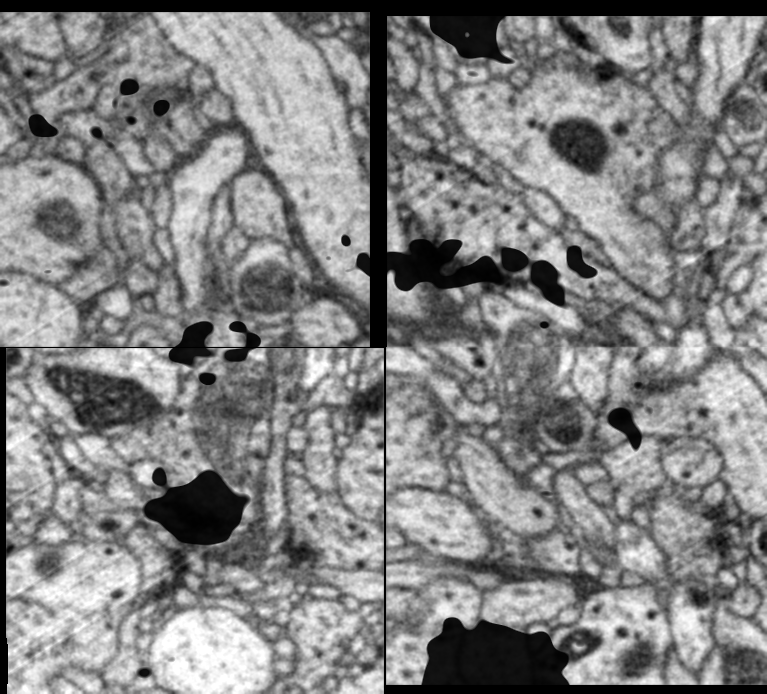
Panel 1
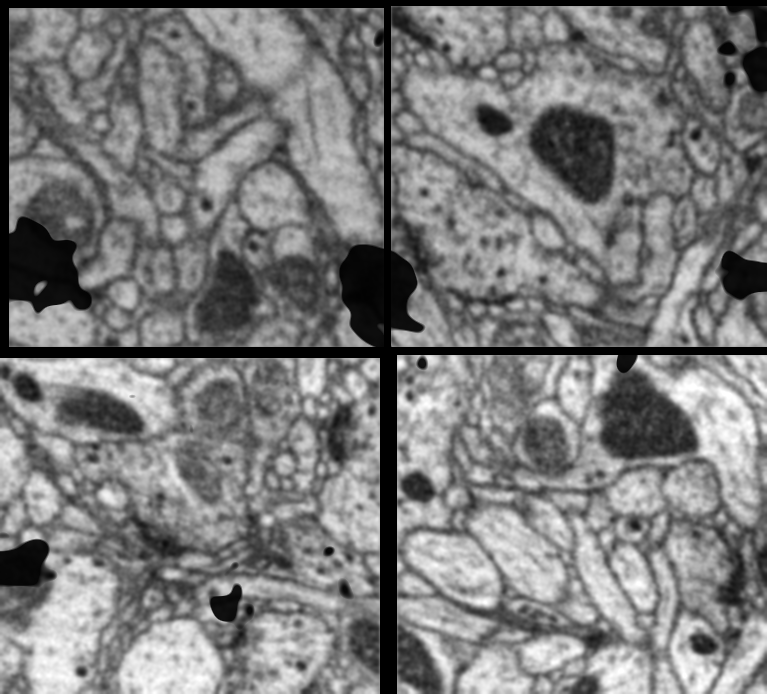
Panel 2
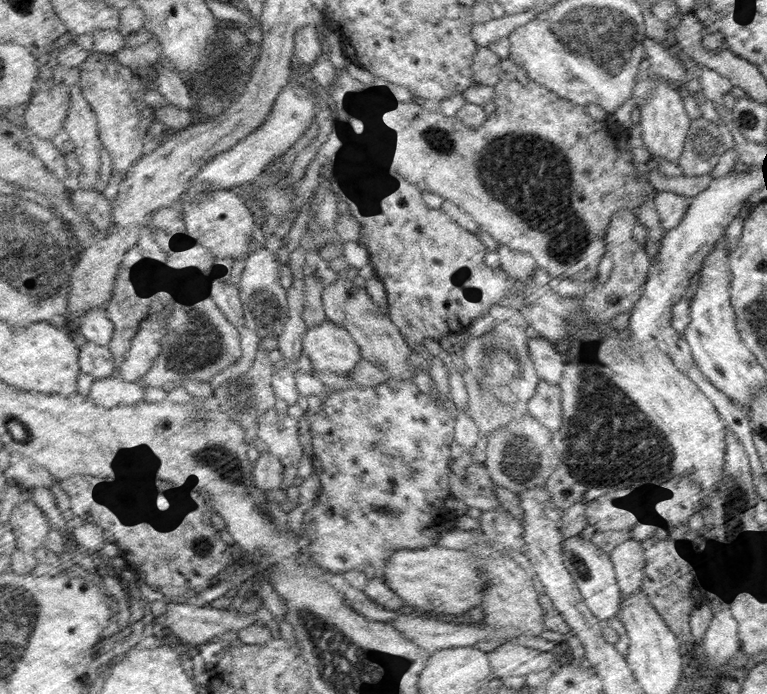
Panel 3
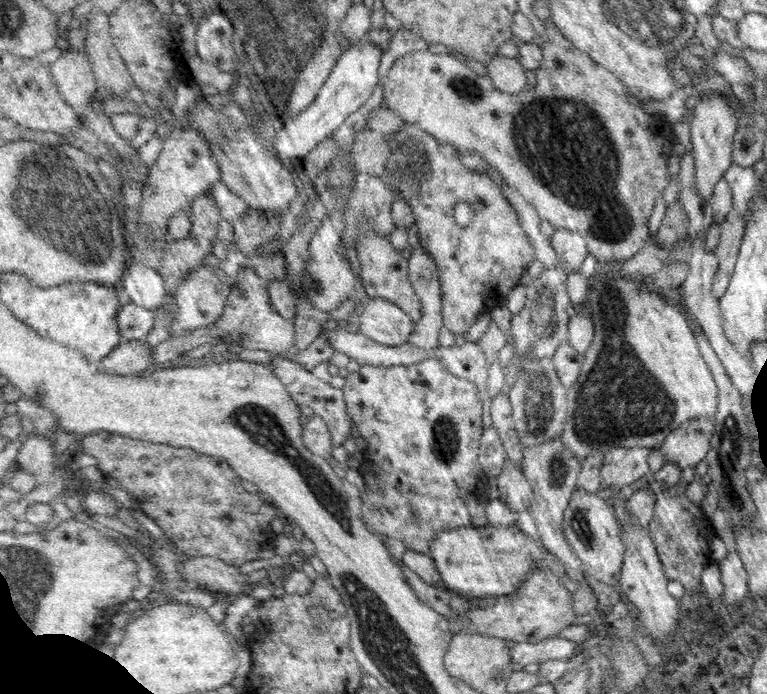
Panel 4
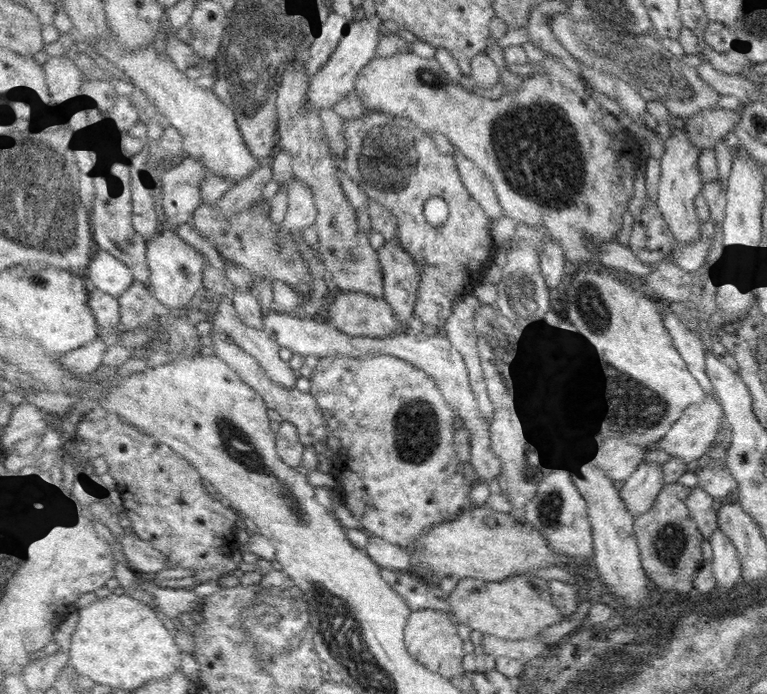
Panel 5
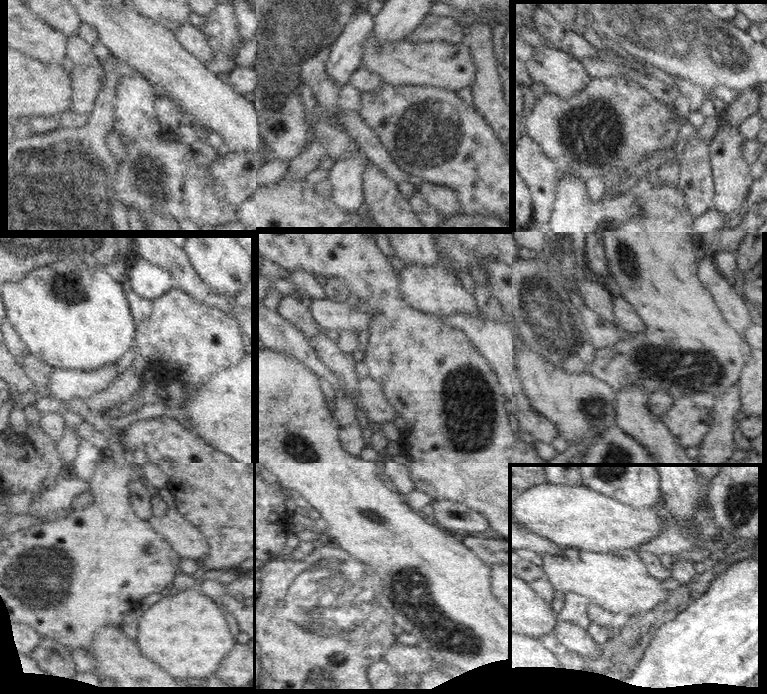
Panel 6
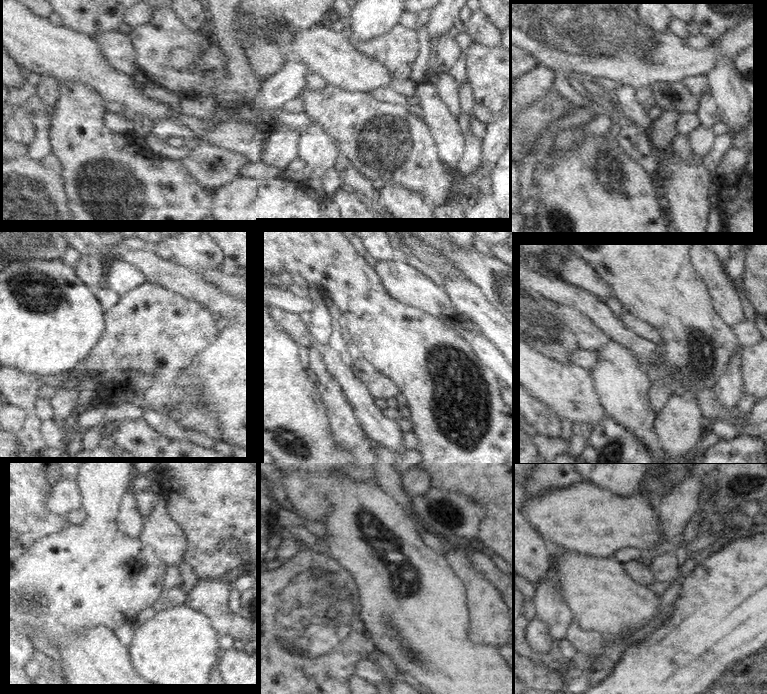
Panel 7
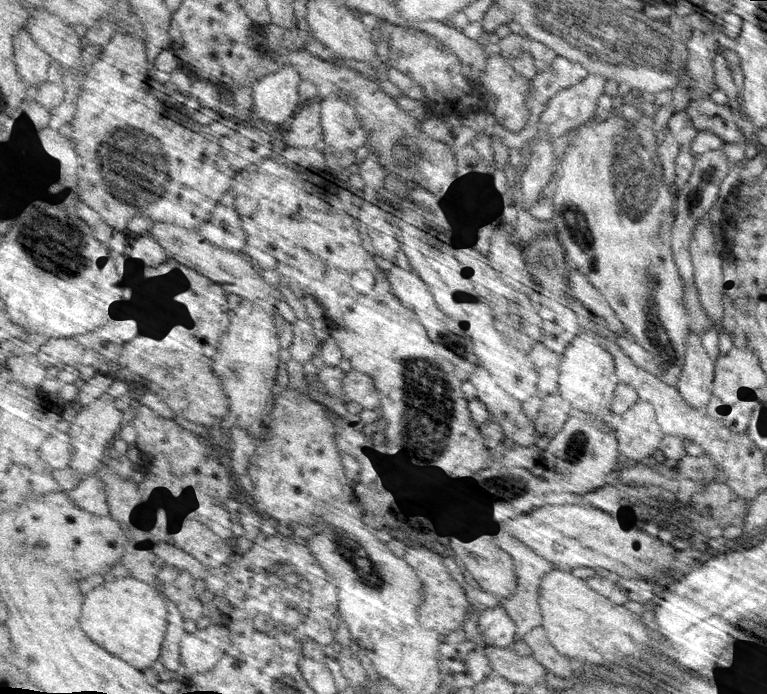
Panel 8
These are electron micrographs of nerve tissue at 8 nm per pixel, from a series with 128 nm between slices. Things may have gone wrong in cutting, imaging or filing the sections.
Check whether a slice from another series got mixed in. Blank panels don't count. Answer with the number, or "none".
none

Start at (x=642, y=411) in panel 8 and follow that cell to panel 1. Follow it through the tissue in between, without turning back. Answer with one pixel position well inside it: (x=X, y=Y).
(x=637, y=463)

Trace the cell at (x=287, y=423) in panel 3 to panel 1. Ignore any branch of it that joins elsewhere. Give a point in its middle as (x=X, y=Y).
(x=320, y=459)

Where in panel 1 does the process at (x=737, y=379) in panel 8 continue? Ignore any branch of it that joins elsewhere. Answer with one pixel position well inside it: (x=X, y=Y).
(x=691, y=462)

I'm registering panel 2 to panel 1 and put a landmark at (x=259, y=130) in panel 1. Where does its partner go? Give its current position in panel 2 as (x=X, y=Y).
(x=275, y=129)

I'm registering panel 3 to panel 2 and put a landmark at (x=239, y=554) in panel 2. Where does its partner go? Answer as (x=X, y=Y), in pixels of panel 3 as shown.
(x=216, y=585)

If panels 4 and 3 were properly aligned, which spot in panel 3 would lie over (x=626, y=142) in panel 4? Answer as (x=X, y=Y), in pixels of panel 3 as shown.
(x=582, y=161)

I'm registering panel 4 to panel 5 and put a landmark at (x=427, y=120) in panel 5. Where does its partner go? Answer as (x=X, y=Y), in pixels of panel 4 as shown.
(x=449, y=122)

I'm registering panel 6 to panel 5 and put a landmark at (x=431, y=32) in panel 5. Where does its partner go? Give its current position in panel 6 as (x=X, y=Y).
(x=467, y=12)

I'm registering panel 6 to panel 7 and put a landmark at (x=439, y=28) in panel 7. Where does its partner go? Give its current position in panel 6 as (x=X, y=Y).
(x=491, y=16)

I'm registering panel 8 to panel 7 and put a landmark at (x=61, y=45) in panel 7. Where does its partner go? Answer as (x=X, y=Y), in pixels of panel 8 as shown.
(x=111, y=10)

